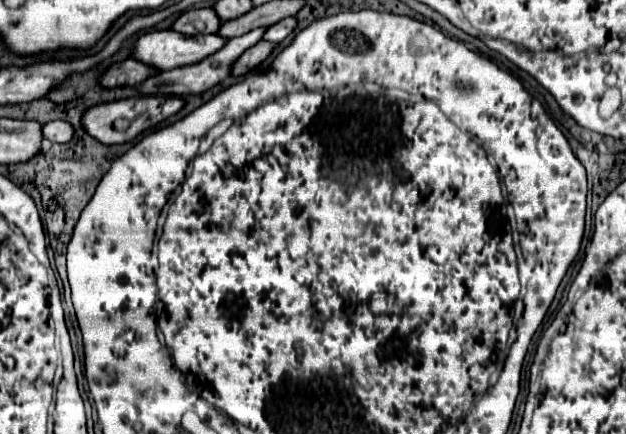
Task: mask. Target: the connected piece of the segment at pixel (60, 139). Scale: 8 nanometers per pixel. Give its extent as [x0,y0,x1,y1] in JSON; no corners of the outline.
[43,121,75,143]

